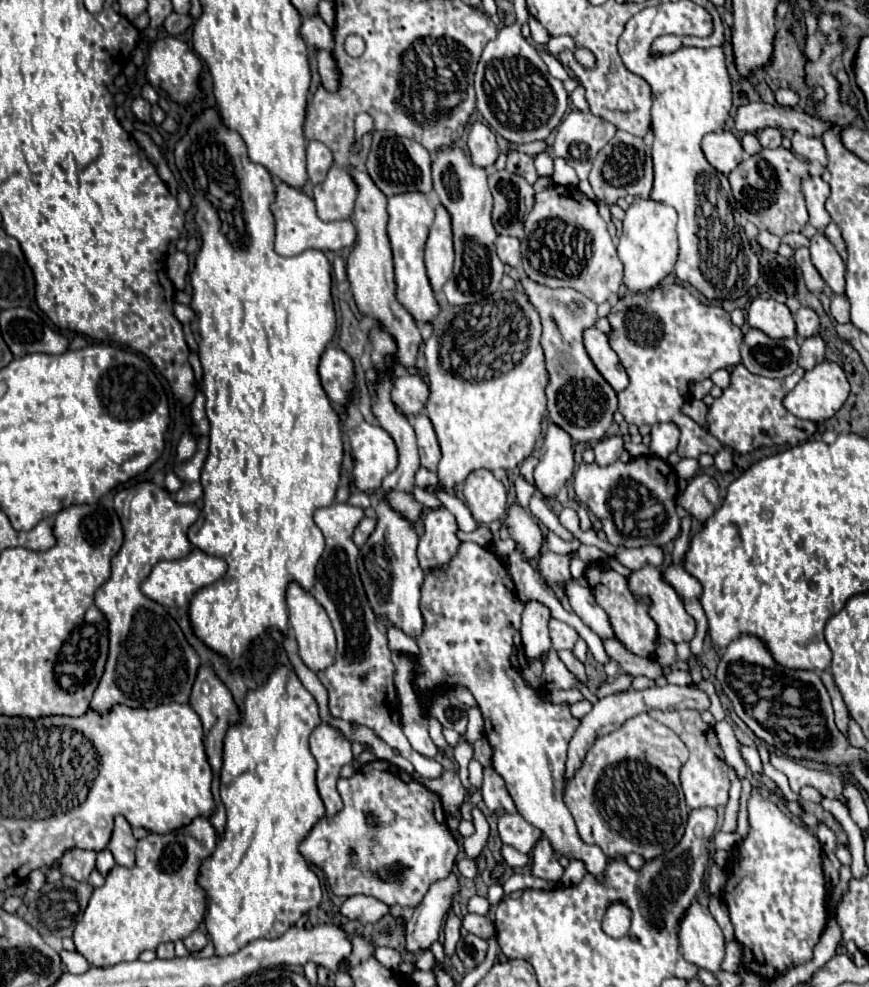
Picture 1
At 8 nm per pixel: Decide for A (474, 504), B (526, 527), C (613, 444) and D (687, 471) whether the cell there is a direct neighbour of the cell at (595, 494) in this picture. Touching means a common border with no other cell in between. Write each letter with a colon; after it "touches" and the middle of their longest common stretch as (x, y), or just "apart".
A: apart
B: apart
C: touches (605, 465)
D: touches (675, 473)

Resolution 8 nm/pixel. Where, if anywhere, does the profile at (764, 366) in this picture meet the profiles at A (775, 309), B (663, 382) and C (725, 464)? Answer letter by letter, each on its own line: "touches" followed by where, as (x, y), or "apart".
A: touches (772, 337)
B: touches (739, 349)
C: apart

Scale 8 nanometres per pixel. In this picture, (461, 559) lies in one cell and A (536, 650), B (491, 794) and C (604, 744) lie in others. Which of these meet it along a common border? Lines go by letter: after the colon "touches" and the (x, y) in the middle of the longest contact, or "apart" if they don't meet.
A: touches (520, 616)
B: touches (505, 786)
C: touches (576, 827)

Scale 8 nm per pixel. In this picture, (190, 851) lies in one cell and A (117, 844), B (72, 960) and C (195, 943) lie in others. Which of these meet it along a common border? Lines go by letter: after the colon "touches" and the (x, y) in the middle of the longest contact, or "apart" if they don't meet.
A: touches (134, 859)
B: touches (83, 957)
C: touches (189, 934)

